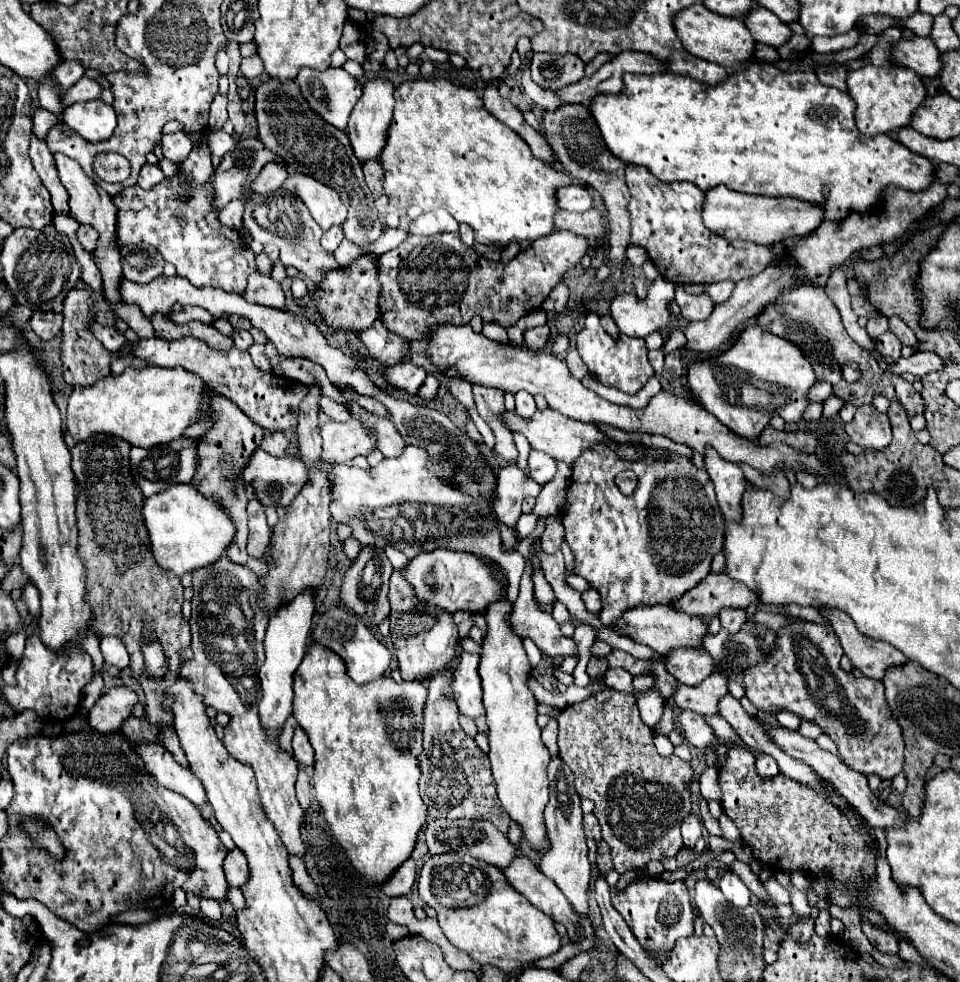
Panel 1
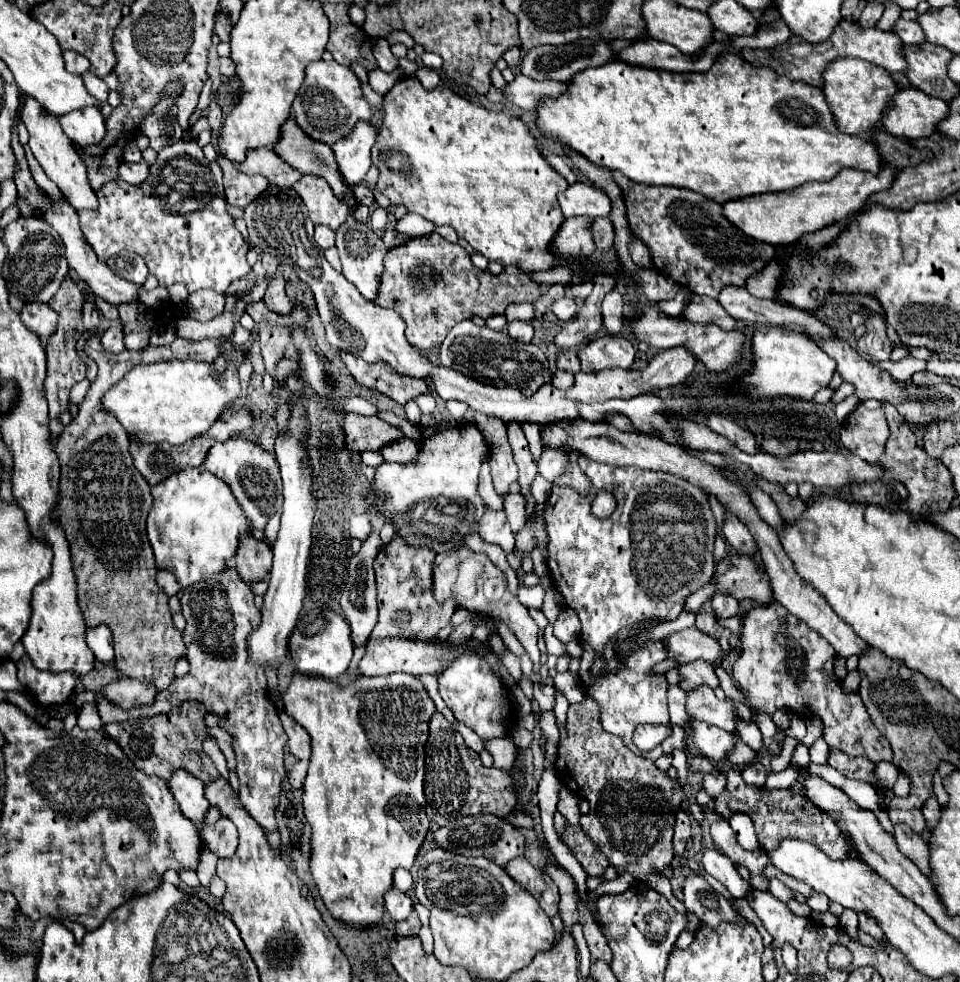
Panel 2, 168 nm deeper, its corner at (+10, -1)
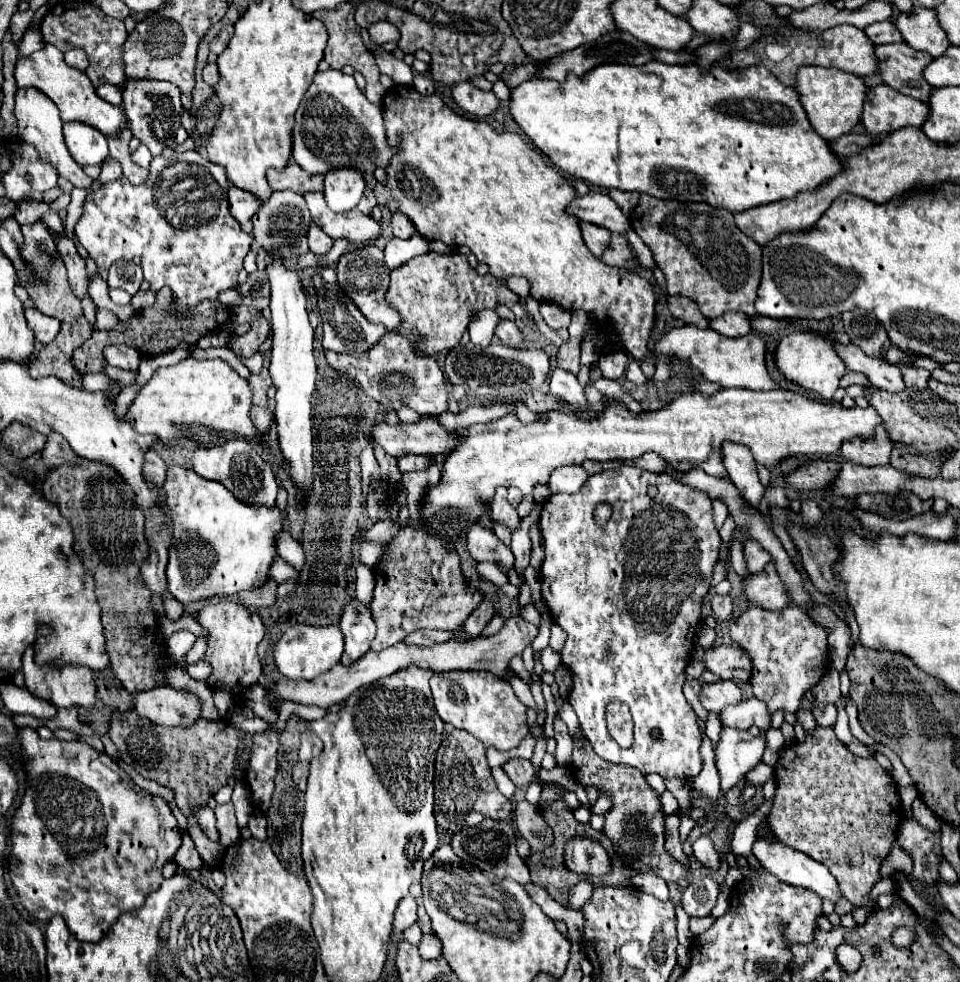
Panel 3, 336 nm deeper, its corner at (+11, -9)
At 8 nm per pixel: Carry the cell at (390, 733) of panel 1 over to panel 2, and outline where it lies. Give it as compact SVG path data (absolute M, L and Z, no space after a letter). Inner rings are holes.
M293 673L291 685L283 693L283 707L285 713L311 735L313 753L303 783L303 809L313 831L311 873L319 895L335 919L355 927L379 923L385 913L383 893L391 889L393 871L397 867L413 867L417 851L429 831L423 797L423 745L435 705L417 677L407 673L359 676L347 687L323 677Z

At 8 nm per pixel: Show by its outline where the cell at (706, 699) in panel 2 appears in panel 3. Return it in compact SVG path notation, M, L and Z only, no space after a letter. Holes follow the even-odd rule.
M756 697L742 701L738 705L732 705L730 709L724 709L724 713L720 717L726 727L750 729L752 725L756 725L758 729L764 729L764 731L770 729L770 721L772 721L766 703L758 701Z

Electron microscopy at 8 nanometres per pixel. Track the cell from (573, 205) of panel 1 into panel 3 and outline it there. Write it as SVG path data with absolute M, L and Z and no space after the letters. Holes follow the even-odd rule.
M590 191L584 197L576 197L568 211L574 213L580 221L588 221L594 225L602 225L612 233L626 233L630 231L630 219L622 213L616 201L600 191Z

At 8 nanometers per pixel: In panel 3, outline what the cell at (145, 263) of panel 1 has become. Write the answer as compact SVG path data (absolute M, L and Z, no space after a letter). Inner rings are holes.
M118 261L108 271L108 285L112 289L118 287L118 289L124 289L126 293L134 295L134 293L138 293L140 283L142 283L142 269L138 269L138 265Z

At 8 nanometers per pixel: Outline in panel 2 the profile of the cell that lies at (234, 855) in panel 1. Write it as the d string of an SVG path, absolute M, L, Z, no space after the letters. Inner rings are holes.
M221 817L215 825L203 827L201 837L203 837L207 849L211 849L211 853L215 853L219 859L231 859L235 855L237 829L231 821L225 821Z

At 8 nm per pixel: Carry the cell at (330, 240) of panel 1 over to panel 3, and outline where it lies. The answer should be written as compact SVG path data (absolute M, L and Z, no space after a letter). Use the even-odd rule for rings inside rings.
M314 223L308 227L308 245L310 245L310 251L316 253L316 255L324 255L332 249L334 245L334 239L330 239L320 227L316 227Z

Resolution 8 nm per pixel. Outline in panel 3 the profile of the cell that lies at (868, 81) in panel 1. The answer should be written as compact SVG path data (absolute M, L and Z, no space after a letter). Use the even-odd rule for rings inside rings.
M800 67L796 73L796 85L794 85L802 107L808 115L810 125L814 127L816 133L820 133L822 139L834 141L844 133L850 133L850 129L860 123L860 113L862 113L862 103L866 97L868 87L864 81L856 75L842 73L838 69L826 69L826 67Z

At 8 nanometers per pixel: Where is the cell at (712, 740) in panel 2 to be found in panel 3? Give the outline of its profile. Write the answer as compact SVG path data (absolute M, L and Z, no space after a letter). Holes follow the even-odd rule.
M736 727L722 729L720 743L714 749L716 767L722 779L720 793L732 789L738 783L738 779L752 771L762 761L764 749L766 749L764 735L754 737L750 731Z

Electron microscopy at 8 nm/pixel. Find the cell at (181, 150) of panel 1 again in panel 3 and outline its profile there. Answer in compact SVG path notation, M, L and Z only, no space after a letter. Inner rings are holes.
M126 79L126 87L124 87L124 113L130 121L128 129L132 131L132 135L144 143L150 153L162 155L162 151L166 147L174 147L174 131L180 127L180 113L182 113L182 105L180 105L180 91L174 83L168 81L154 81L154 79Z

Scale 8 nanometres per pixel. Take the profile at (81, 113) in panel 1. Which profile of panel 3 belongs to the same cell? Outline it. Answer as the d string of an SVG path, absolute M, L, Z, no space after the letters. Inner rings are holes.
M76 121L64 123L64 141L72 159L82 167L100 165L108 159L108 141L98 129L90 129Z

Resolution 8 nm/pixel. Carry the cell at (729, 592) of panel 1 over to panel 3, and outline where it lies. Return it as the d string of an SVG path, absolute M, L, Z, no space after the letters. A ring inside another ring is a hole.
M770 561L764 569L764 573L752 575L744 581L744 591L748 595L750 601L754 601L756 605L764 607L764 609L784 609L786 605L790 605L790 595L784 589L782 579L778 577L778 571L774 567L774 561Z

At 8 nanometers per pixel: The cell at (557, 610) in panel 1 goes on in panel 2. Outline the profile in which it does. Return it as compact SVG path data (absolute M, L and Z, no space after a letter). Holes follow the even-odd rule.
M521 585L517 599L519 599L525 607L541 609L541 607L543 607L543 597L545 597L545 591L541 589L541 585L535 585L535 587L525 587L525 585Z

